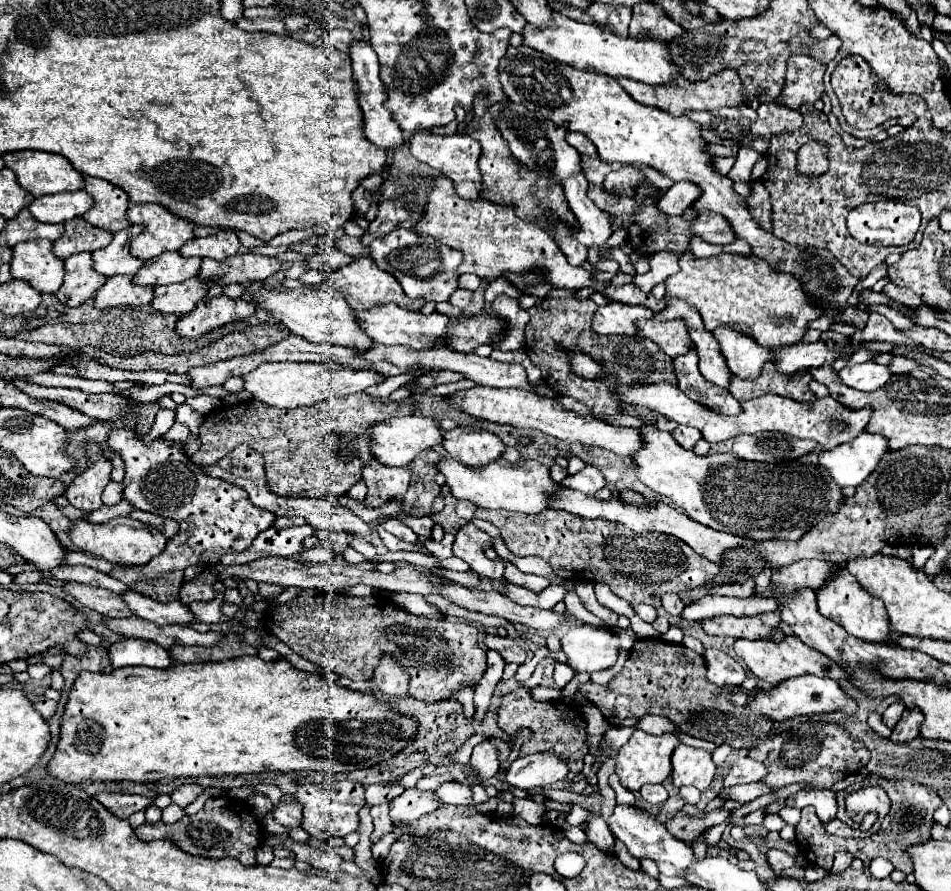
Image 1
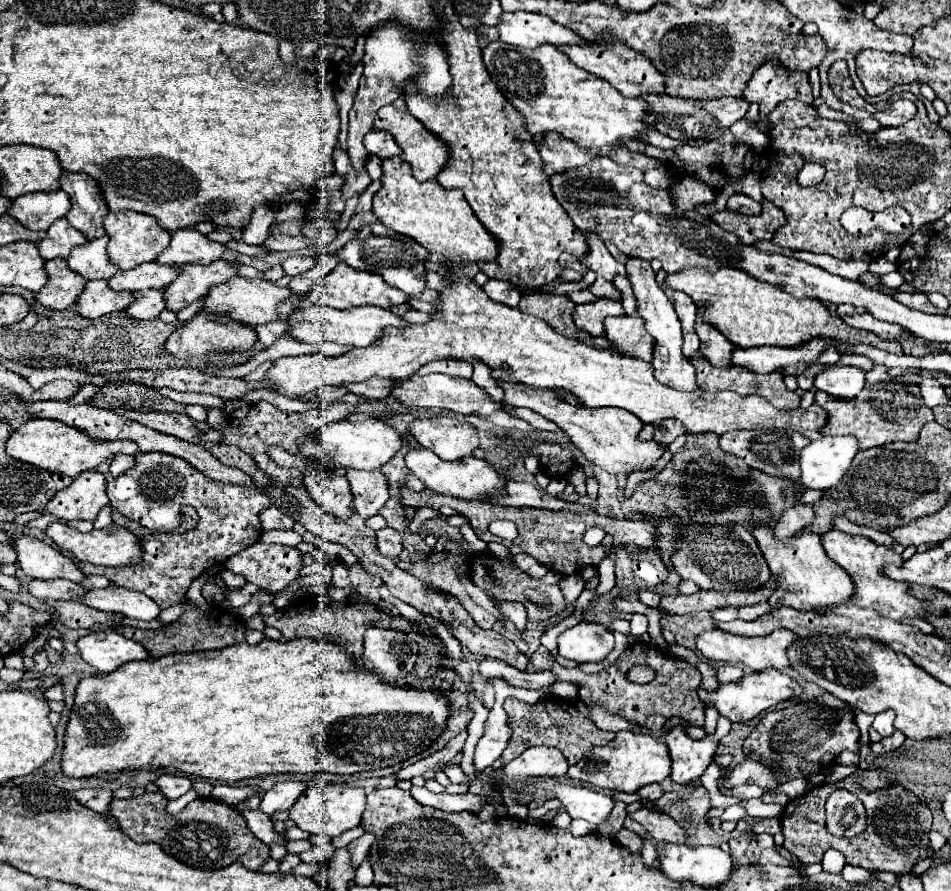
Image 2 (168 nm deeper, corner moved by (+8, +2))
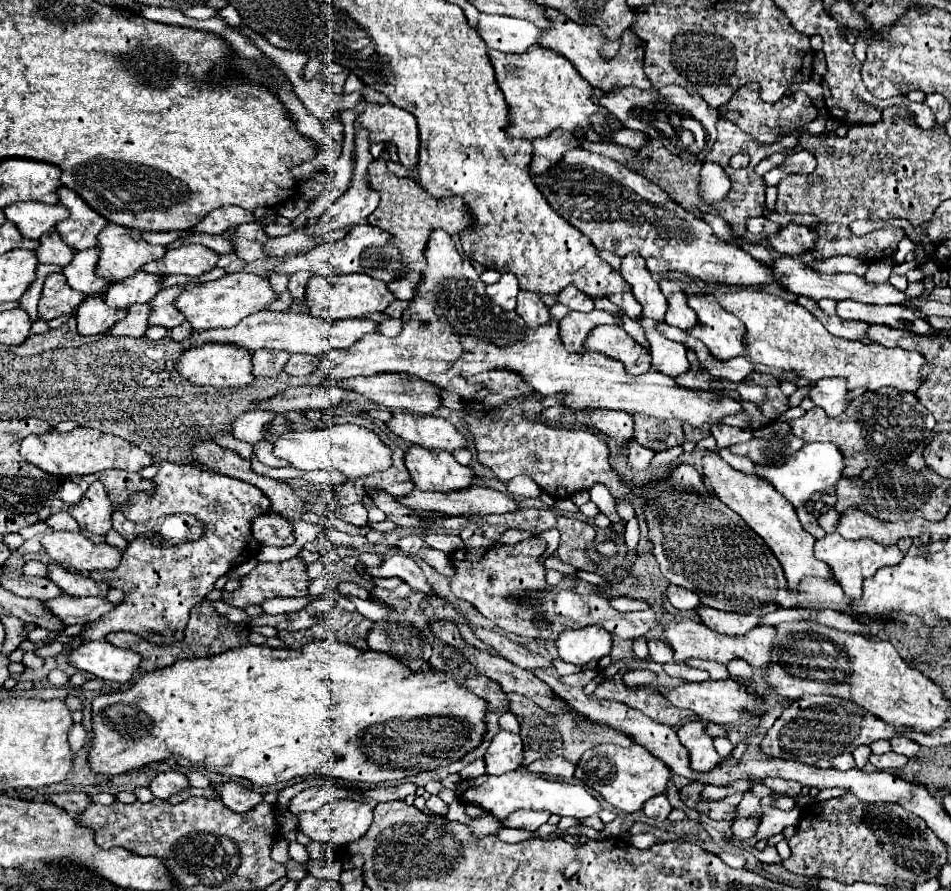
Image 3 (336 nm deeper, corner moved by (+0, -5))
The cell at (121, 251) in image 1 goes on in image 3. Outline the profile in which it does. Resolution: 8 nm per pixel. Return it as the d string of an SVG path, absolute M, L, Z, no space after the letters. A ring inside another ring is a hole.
M97 248L81 250L81 252L75 252L73 260L63 268L63 276L67 284L73 286L73 290L83 292L83 294L95 294L107 288L109 284L97 278L95 266L97 266Z

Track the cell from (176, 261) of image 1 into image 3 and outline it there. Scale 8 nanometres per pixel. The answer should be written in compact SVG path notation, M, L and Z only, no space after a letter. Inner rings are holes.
M137 272L135 276L113 284L105 294L105 304L111 308L129 308L131 304L143 304L157 294L161 288L161 276Z

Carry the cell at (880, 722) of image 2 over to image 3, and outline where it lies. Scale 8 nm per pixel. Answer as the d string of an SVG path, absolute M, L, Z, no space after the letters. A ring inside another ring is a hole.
M893 736L891 738L891 750L897 752L897 754L903 754L907 758L913 758L919 752L919 748L921 746L917 742L913 742L913 740L905 738L905 736Z

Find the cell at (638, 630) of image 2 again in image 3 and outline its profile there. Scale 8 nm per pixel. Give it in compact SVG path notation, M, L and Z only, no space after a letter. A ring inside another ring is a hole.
M659 640L649 642L649 654L651 654L651 660L657 664L667 664L673 660L673 650L669 650L669 646L665 646Z

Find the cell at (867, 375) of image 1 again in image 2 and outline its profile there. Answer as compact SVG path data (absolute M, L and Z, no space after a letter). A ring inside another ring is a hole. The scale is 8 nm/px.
M829 367L815 377L815 387L839 399L853 399L865 385L865 371L859 367Z

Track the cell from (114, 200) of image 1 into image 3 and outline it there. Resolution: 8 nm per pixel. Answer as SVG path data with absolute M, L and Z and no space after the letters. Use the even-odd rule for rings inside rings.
M61 186L57 194L59 194L59 204L69 210L69 218L55 226L63 242L73 250L87 250L95 246L97 234L103 230L107 220L101 218L101 214L97 214L89 206L85 206L85 202L77 198L77 194L65 190L65 186Z

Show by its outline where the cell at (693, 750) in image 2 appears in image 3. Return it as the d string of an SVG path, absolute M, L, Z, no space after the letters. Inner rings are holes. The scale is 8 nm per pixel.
M685 722L677 730L677 736L691 756L693 770L709 772L711 768L715 768L721 762L721 756L717 754L715 746L713 746L713 738L707 734L707 730L701 722Z

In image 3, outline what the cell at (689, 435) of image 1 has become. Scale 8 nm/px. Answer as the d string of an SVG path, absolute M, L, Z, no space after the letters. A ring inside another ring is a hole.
M633 414L633 438L653 452L671 450L685 442L683 428L679 420L661 420L661 418L647 418L641 414Z

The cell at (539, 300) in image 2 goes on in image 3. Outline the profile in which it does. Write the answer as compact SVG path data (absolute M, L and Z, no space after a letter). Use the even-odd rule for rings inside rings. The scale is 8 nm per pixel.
M519 292L515 314L519 314L529 328L537 328L549 320L549 308L539 300L537 294Z

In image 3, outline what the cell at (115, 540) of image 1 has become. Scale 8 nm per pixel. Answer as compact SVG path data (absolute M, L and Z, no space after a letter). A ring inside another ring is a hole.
M47 532L41 546L55 564L69 566L77 572L113 570L121 562L121 550L103 544L93 544L81 532Z

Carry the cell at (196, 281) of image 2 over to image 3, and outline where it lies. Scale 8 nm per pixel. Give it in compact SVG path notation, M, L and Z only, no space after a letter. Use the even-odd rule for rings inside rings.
M179 286L163 288L157 292L157 296L149 302L151 304L151 314L147 318L149 326L175 328L181 322L185 322L185 316L173 306L173 298L177 298L177 292L179 292Z

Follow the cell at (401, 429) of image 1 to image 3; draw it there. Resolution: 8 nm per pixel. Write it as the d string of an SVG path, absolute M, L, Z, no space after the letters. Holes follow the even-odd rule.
M353 424L331 426L331 428L323 428L323 430L285 432L277 438L273 454L275 454L275 458L287 460L289 466L293 466L297 470L337 468L351 480L369 476L375 472L383 472L391 466L391 450L379 440L379 436L367 428L353 426Z

